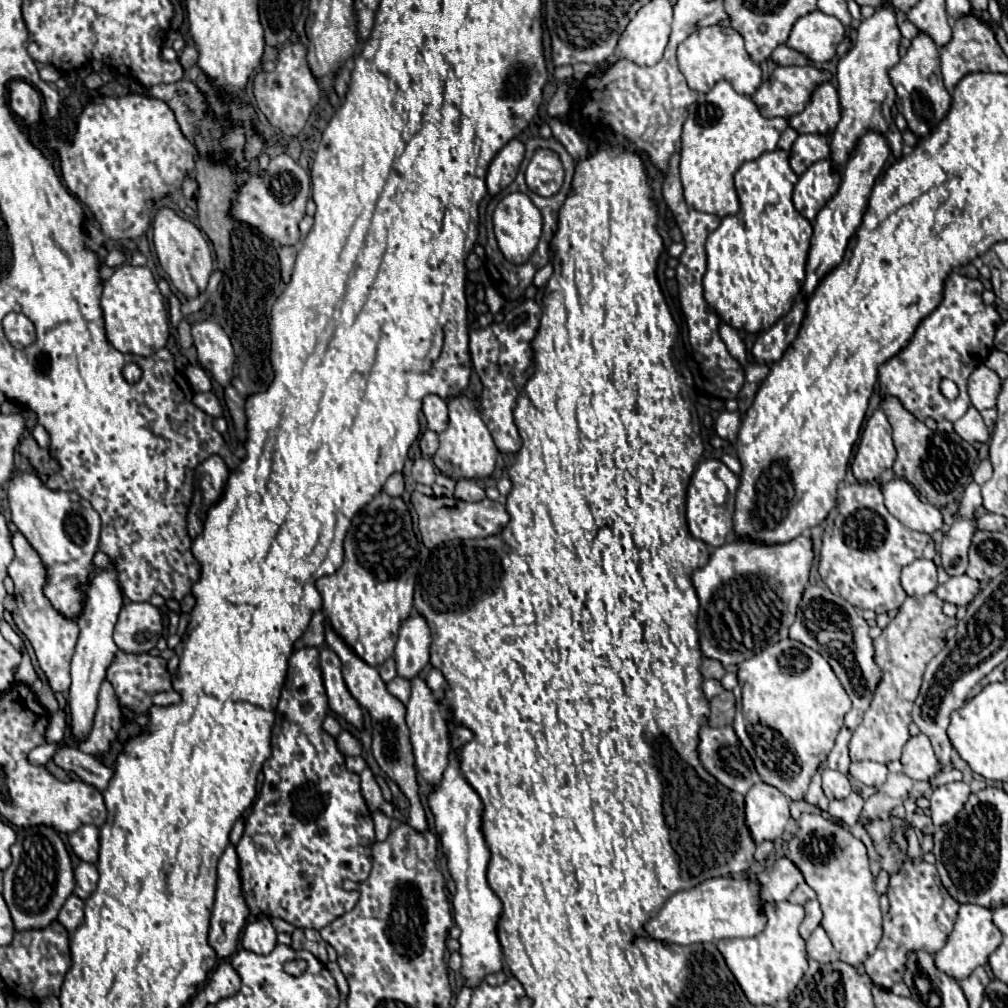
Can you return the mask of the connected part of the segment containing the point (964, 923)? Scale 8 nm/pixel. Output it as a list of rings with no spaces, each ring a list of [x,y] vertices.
[[[960,904],[954,930],[948,934],[944,948],[936,952],[936,966],[942,972],[954,976],[956,980],[962,980],[970,976],[976,966],[984,966],[988,962],[988,956],[1000,946],[1000,942],[1002,934],[992,920],[992,910],[982,908],[978,904]]]

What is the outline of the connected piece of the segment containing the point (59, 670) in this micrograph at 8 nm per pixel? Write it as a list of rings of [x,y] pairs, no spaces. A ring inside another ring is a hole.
[[[16,532],[12,536],[12,544],[14,544],[16,556],[14,556],[12,564],[8,566],[8,574],[14,580],[14,586],[16,586],[14,598],[18,600],[16,610],[12,612],[14,622],[20,628],[20,632],[30,640],[30,644],[36,652],[38,664],[44,670],[52,690],[54,692],[68,692],[68,688],[70,688],[70,658],[72,658],[72,652],[74,652],[74,646],[76,646],[76,640],[80,634],[78,622],[80,622],[82,614],[78,614],[74,618],[66,618],[64,614],[60,614],[44,594],[44,586],[48,584],[48,570],[40,558],[40,554],[34,550],[34,546],[20,532]]]

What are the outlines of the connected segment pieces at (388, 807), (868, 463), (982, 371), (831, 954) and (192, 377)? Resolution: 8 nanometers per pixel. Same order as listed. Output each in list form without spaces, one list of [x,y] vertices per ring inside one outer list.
[[[366,768],[362,772],[362,794],[364,794],[364,800],[366,800],[366,804],[368,804],[370,810],[382,810],[384,814],[392,816],[392,804],[384,802],[380,786],[374,780],[374,774],[372,774],[370,768]]]
[[[880,408],[866,422],[862,436],[860,436],[858,450],[852,460],[852,472],[858,480],[872,482],[886,468],[892,468],[896,460],[896,448],[892,444],[888,426],[890,424]]]
[[[984,364],[978,366],[968,378],[968,396],[976,410],[986,410],[996,406],[996,396],[1000,392],[1000,378],[994,370],[986,368]]]
[[[818,926],[812,932],[810,940],[806,942],[806,948],[808,948],[808,956],[814,958],[820,964],[828,964],[828,962],[836,962],[838,960],[838,954],[834,952],[834,946],[832,946],[832,942],[826,936],[822,926]]]
[[[188,366],[184,370],[184,374],[186,374],[186,378],[188,378],[188,382],[190,382],[190,386],[192,386],[194,392],[208,392],[212,388],[210,376],[208,376],[208,372],[204,368],[200,368],[200,366]]]

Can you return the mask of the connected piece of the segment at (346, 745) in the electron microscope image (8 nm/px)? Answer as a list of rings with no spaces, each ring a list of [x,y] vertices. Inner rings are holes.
[[[348,730],[340,732],[340,736],[336,738],[336,744],[338,744],[338,750],[344,756],[358,756],[358,754],[362,754],[362,744]]]

